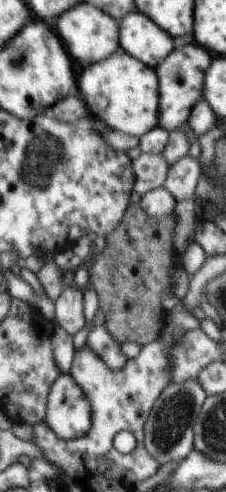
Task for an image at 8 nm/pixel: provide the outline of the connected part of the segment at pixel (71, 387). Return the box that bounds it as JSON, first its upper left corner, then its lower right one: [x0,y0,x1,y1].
[43,374,92,440]

